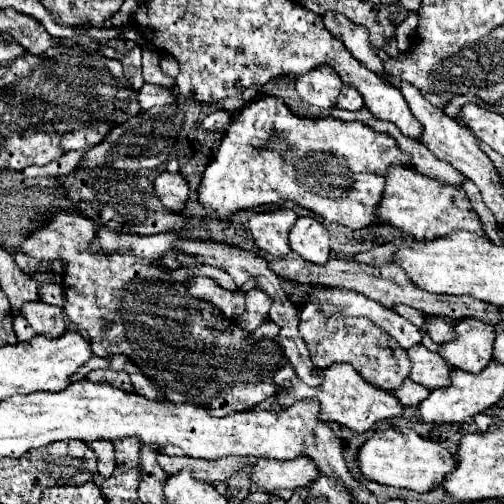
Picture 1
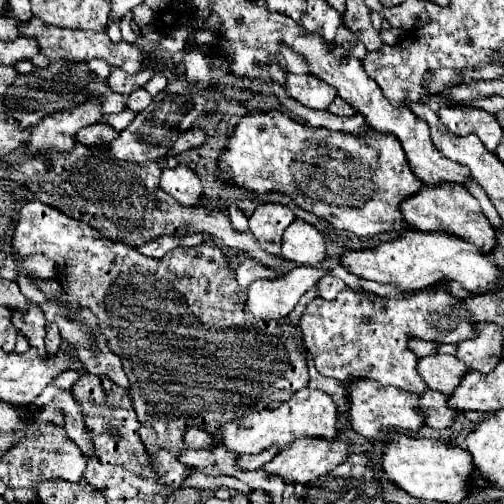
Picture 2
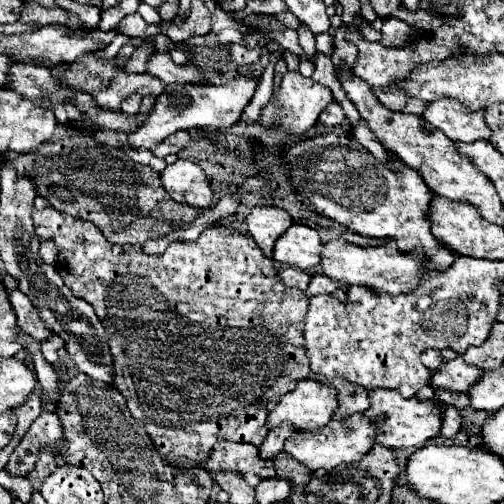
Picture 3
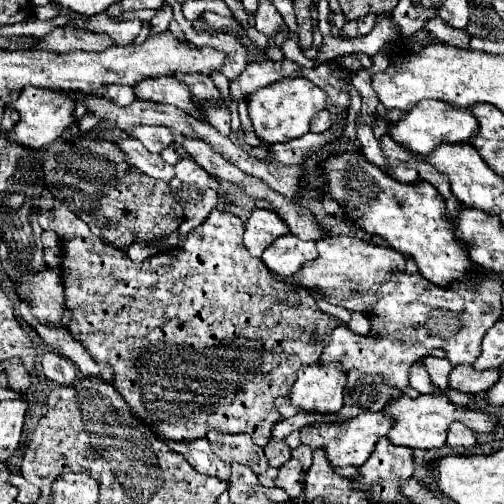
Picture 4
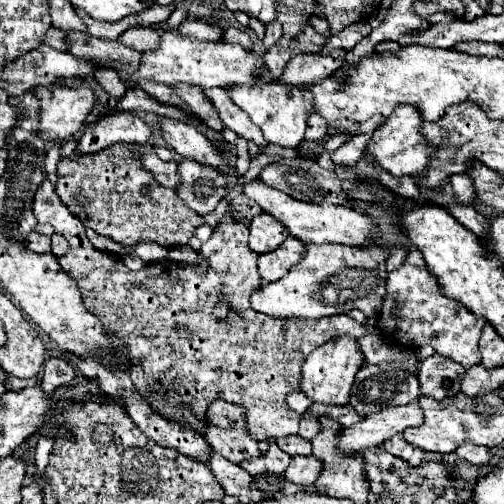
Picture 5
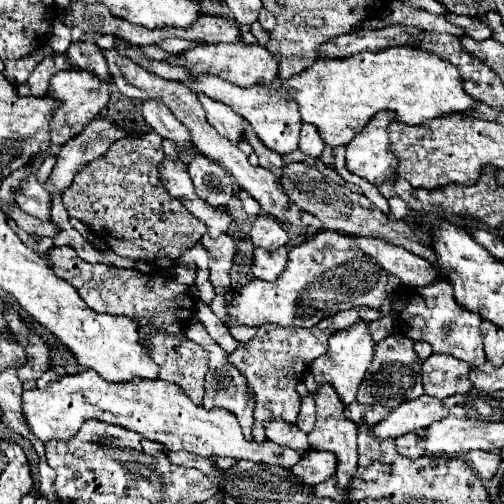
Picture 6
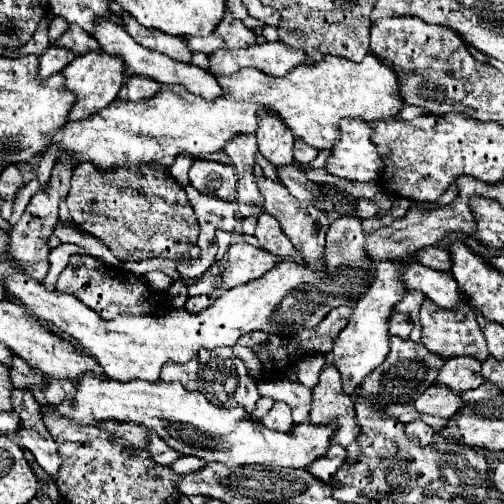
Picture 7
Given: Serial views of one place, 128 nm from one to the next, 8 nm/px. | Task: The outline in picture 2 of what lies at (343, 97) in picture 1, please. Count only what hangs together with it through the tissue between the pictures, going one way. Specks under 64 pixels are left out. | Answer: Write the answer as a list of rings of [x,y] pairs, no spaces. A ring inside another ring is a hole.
[[[336,96],[334,98],[334,102],[328,106],[328,112],[332,112],[332,114],[336,114],[336,116],[354,116],[356,114],[356,110],[346,102],[346,100],[342,100],[340,96]]]

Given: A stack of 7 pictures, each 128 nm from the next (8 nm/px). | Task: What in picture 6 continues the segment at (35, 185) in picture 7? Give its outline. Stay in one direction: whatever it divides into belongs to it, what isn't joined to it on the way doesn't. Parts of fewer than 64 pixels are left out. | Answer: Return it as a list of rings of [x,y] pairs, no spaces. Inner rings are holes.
[[[48,156],[46,159],[44,159],[43,163],[36,172],[36,177],[39,182],[45,183],[46,180],[48,180],[55,166],[55,163],[56,163],[56,156]]]

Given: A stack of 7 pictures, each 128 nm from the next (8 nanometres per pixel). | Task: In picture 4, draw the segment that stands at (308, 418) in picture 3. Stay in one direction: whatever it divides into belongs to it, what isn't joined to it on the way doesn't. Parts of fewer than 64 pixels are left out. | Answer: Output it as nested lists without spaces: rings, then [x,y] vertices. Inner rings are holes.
[[[310,364],[300,368],[290,390],[290,402],[302,412],[338,412],[344,384],[346,372],[340,364]]]

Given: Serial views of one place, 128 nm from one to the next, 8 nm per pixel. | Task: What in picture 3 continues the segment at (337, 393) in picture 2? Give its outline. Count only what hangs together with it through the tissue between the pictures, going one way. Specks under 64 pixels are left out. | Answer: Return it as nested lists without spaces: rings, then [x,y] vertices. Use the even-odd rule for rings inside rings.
[[[342,380],[342,384],[334,384],[338,390],[338,410],[332,420],[344,420],[354,412],[364,412],[370,408],[370,390],[360,388],[360,384],[350,384]]]

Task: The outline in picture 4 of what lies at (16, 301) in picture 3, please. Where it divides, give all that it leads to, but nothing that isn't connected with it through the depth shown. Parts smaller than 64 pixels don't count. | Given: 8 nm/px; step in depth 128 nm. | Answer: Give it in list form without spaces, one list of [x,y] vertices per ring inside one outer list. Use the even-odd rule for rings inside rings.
[[[20,302],[20,316],[30,328],[34,328],[38,332],[38,336],[50,348],[54,348],[58,354],[62,354],[64,358],[74,362],[78,366],[78,370],[82,372],[82,376],[92,376],[92,378],[106,380],[106,384],[114,384],[114,370],[108,368],[108,364],[104,364],[104,362],[92,360],[88,350],[78,340],[74,340],[68,330],[64,330],[64,328],[54,330],[48,326],[40,326],[40,322],[30,316],[28,304],[22,304],[22,302]]]

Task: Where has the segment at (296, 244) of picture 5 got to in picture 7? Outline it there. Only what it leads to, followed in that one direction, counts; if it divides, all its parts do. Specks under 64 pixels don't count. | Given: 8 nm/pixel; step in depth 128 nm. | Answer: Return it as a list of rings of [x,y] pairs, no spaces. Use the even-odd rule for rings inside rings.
[[[246,242],[232,244],[226,254],[224,270],[220,272],[220,278],[222,278],[220,288],[228,290],[234,286],[246,284],[250,280],[256,280],[256,278],[264,276],[270,268],[274,268],[276,262],[278,262],[278,258],[274,254],[270,254],[268,250],[256,248]]]

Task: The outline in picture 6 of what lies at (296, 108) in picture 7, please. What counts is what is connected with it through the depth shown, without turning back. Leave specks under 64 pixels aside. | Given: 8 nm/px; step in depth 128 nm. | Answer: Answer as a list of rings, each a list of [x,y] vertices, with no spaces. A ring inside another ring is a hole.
[[[412,46],[384,48],[378,52],[366,50],[346,58],[320,58],[308,70],[288,80],[276,78],[270,84],[260,80],[260,84],[286,90],[298,104],[302,122],[316,126],[324,144],[332,148],[348,144],[380,110],[394,112],[396,122],[416,126],[442,114],[470,110],[478,104],[464,92],[458,70],[452,64]]]

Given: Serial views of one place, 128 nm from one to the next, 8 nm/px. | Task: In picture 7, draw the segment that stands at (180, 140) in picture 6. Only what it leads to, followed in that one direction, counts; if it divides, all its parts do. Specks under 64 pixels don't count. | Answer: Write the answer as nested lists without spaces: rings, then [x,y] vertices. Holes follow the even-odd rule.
[[[130,76],[124,82],[124,88],[128,100],[144,100],[148,96],[154,96],[160,90],[160,84],[148,76]]]

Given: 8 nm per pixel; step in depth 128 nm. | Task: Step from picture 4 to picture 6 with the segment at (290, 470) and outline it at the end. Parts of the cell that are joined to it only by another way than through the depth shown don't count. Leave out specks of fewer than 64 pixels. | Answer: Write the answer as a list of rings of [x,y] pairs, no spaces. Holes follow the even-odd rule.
[[[310,450],[308,456],[302,456],[302,458],[304,460],[300,460],[292,468],[292,472],[306,484],[312,484],[312,486],[320,484],[320,482],[332,478],[336,472],[336,456],[332,456],[332,452]]]

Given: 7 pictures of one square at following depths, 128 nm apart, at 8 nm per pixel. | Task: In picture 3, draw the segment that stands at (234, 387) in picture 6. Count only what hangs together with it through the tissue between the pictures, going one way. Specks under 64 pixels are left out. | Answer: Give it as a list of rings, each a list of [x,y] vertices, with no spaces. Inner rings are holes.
[[[228,440],[216,442],[210,460],[206,464],[208,468],[230,468],[240,474],[254,472],[266,478],[276,476],[272,460],[262,460],[258,456],[258,448],[246,442],[228,442]]]

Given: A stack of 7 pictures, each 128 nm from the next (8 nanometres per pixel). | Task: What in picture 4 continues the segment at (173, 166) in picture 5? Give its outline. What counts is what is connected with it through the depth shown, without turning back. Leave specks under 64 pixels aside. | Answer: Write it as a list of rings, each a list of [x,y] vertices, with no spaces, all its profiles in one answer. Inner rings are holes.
[[[124,138],[118,142],[120,150],[126,152],[126,156],[130,158],[130,162],[144,174],[156,178],[156,180],[164,180],[170,182],[174,176],[174,168],[170,164],[166,164],[162,160],[162,156],[156,156],[152,152],[148,152],[140,142],[136,142],[134,138]]]

